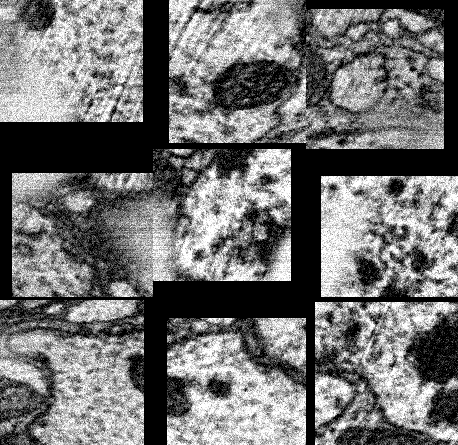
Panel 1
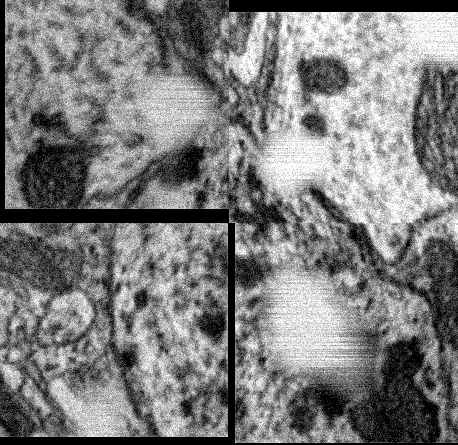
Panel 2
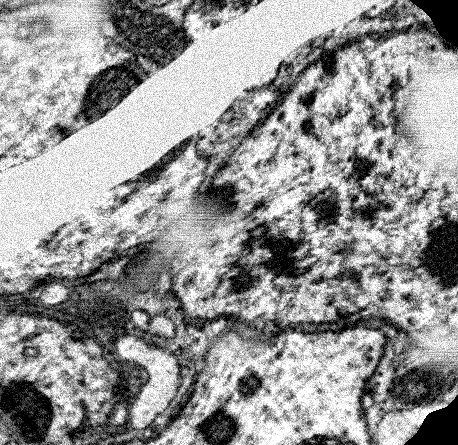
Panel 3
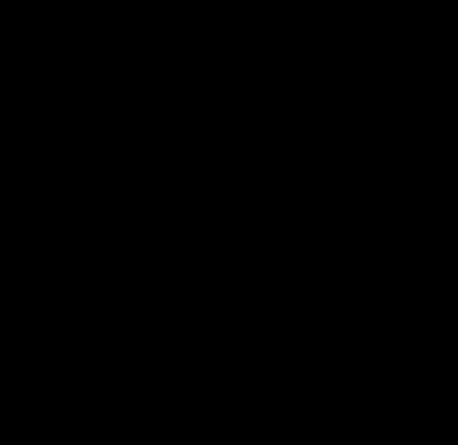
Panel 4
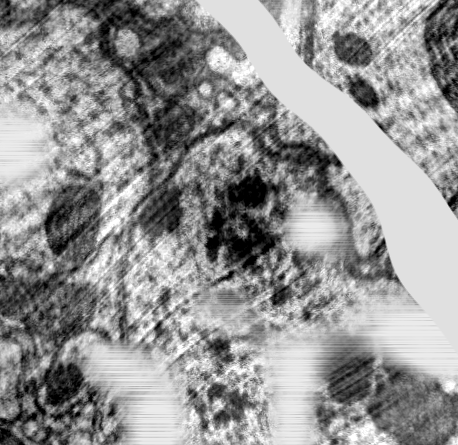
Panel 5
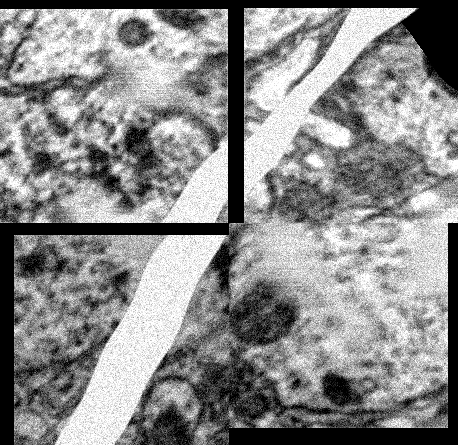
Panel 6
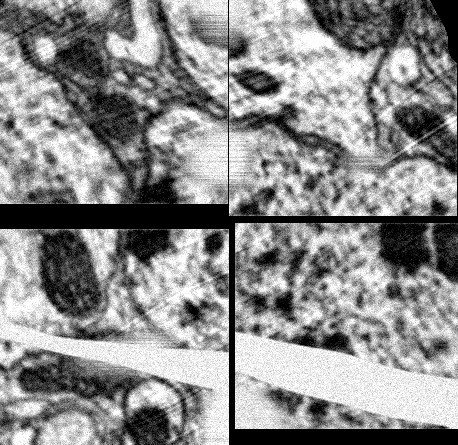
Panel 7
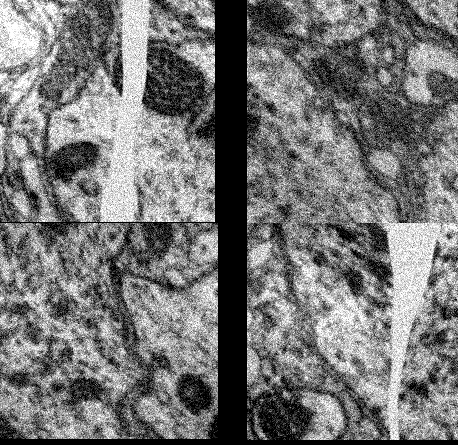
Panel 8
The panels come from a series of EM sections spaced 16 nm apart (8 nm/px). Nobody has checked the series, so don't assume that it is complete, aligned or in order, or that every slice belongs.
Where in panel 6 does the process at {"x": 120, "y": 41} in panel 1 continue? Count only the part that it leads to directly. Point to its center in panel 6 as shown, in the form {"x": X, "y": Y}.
{"x": 386, "y": 282}

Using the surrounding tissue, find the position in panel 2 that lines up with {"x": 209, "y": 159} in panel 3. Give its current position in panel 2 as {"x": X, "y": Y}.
{"x": 115, "y": 194}

